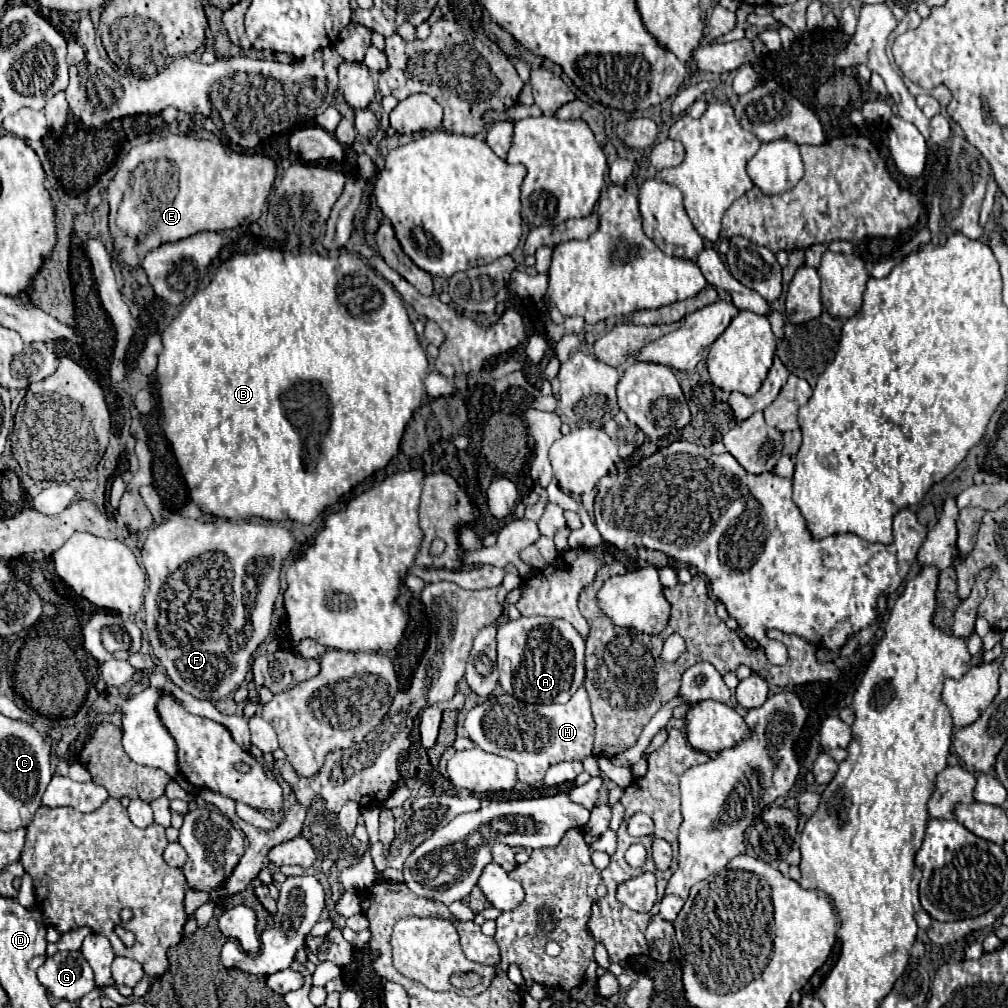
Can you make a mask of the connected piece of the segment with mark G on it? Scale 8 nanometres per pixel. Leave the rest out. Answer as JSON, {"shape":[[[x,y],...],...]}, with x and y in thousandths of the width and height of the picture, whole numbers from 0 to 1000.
{"shape":[[[58,943],[48,949],[38,961],[38,971],[50,987],[65,993],[77,993],[95,979],[93,965],[79,943]]]}

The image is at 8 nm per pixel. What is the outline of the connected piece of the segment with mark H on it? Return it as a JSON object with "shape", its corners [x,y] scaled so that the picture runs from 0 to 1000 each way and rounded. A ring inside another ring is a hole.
{"shape":[[[575,682],[560,699],[524,699],[504,688],[494,691],[488,689],[462,707],[460,723],[464,733],[478,745],[508,753],[514,759],[514,775],[522,779],[534,777],[546,759],[577,755],[587,749],[589,713],[579,682]]]}

